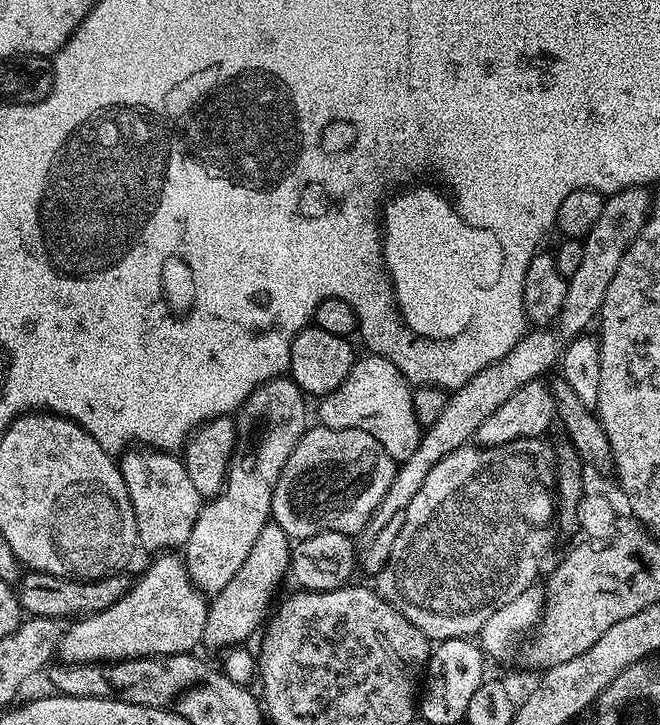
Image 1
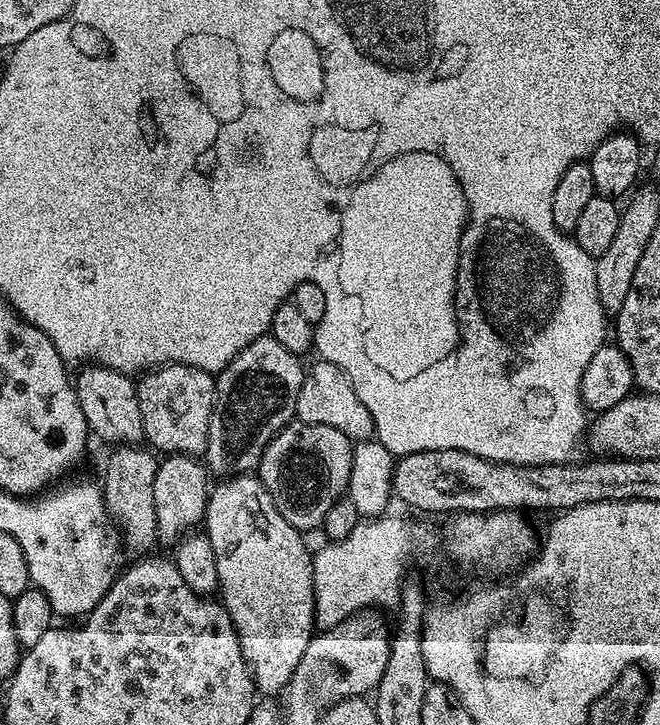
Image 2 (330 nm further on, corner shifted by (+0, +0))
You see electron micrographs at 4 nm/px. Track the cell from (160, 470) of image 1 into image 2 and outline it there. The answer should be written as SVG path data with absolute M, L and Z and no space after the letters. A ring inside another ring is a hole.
M90 364L75 373L78 406L86 414L89 433L111 446L136 446L144 440L142 409L138 406L136 380L127 371L110 370L101 364Z

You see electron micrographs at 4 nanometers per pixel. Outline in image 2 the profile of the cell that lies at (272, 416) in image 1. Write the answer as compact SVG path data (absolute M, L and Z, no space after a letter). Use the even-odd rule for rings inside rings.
M271 334L257 336L254 342L247 344L225 368L219 369L216 376L216 404L212 408L210 422L210 438L202 460L209 473L216 478L243 476L252 474L260 467L260 459L266 446L288 424L296 419L296 403L298 390L302 390L302 382L306 371L301 357L290 354L282 342L278 342Z

